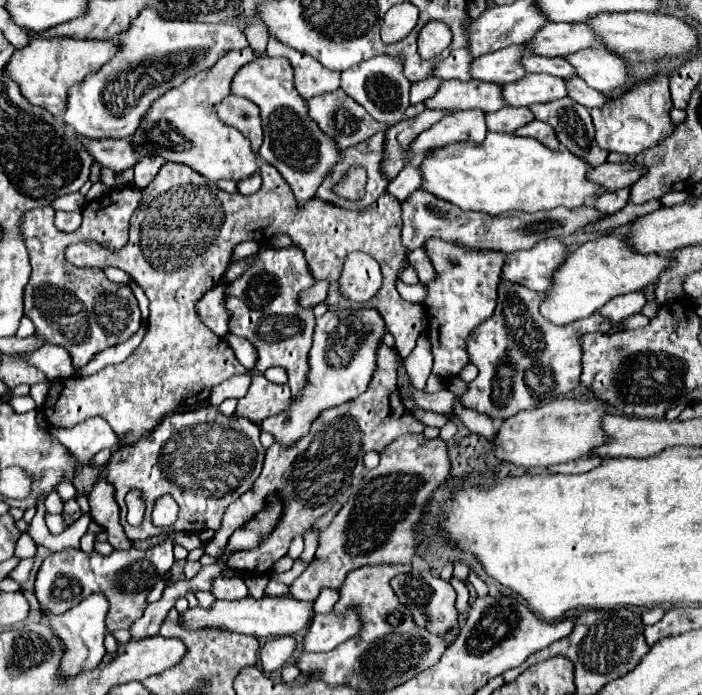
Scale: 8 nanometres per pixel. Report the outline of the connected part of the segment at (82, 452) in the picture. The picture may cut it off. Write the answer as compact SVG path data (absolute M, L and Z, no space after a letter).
M92 416L84 422L76 424L74 428L50 428L50 434L64 444L64 448L78 460L78 466L90 462L102 449L112 449L118 444L118 436L112 432L110 424L104 422L100 416Z

